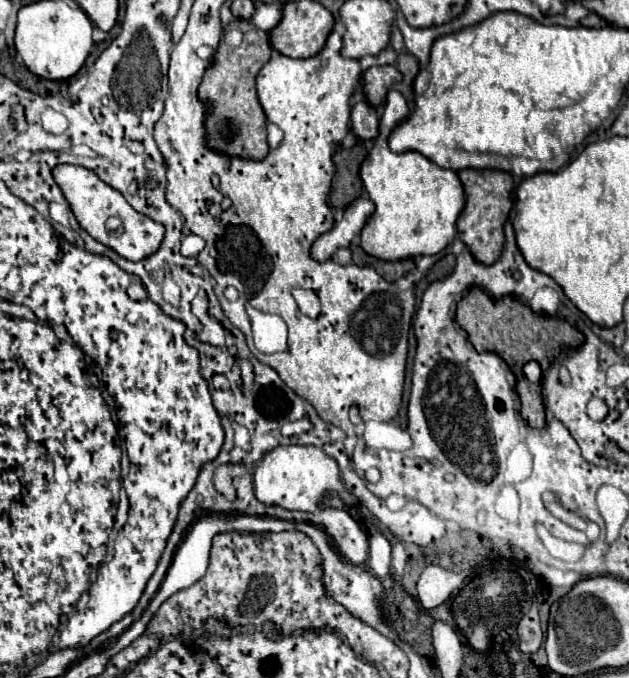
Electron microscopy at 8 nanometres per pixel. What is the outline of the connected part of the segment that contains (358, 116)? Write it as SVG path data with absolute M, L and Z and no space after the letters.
M358 102L350 114L352 132L362 140L374 140L378 136L378 114L368 102Z

